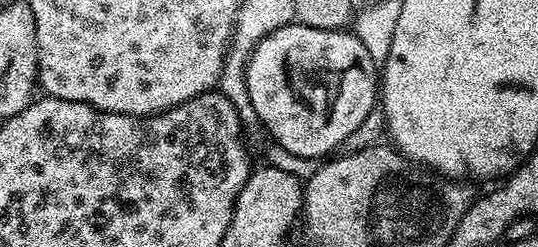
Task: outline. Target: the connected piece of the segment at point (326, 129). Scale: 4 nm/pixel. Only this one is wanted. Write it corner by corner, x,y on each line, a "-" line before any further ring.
297,23
280,27
276,31
272,31
264,39
260,39
258,45
250,53
249,61
246,62
244,76
248,85
248,99
252,101
252,107
256,111
256,115
260,115
260,123
268,137
270,133
269,140
273,144
284,147
284,151
292,151
292,155
300,155
311,159
325,158
337,150
334,149
337,145
339,147
345,146
348,135
352,135
352,131
356,131
360,127
360,123
364,123
364,119
368,119
369,113
375,110
376,96
380,91
376,78
375,61
371,55
368,55
367,48
360,43
360,39
357,38
354,32
340,29
317,29
316,27
308,27

